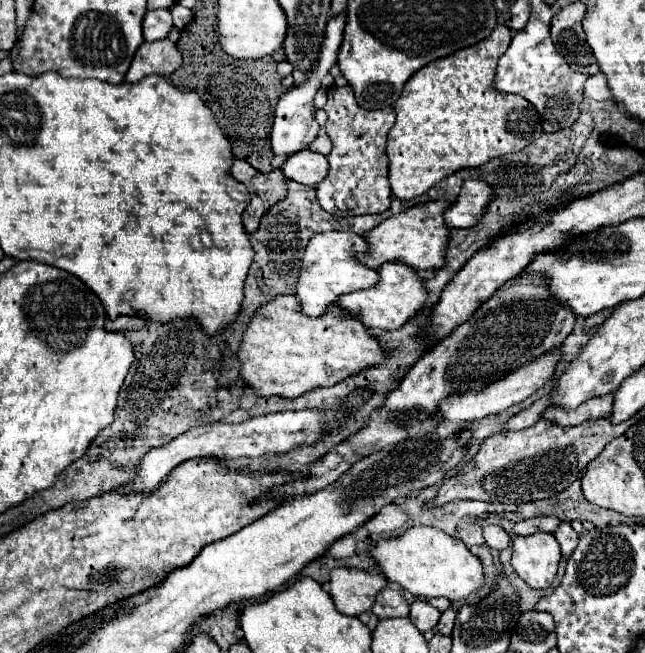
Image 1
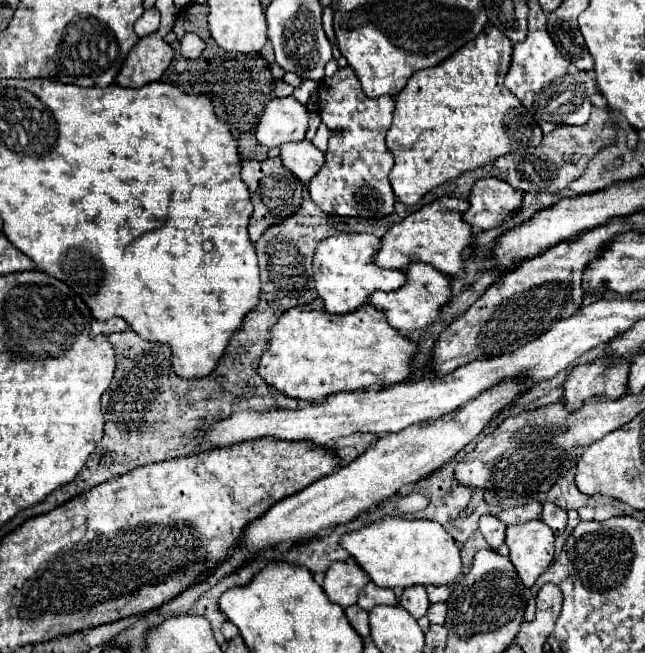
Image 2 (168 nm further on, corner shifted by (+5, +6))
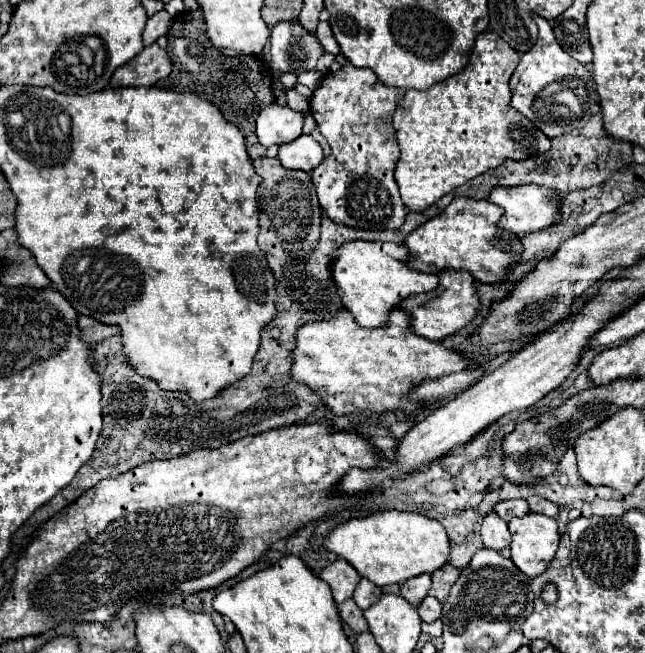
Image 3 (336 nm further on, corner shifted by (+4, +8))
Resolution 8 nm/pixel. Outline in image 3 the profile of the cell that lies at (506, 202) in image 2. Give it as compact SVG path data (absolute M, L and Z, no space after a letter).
M525 184L525 186L515 186L515 188L505 188L505 186L495 186L489 196L489 202L501 206L505 210L503 218L499 220L499 228L515 234L531 234L541 230L543 226L549 226L559 220L559 198L555 192L549 188L537 186L537 184Z

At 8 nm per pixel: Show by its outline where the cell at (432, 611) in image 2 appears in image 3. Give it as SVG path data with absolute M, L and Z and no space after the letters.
M427 596L427 598L417 606L417 610L419 610L419 616L421 616L423 622L435 622L435 620L439 620L439 616L441 616L441 602L435 600L433 596Z

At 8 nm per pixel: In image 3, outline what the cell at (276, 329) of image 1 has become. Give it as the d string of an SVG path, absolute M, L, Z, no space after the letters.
M337 310L335 316L321 322L307 322L297 328L295 348L291 354L291 380L297 380L311 388L321 400L325 400L325 406L335 416L351 416L351 414L363 414L371 410L373 414L395 410L395 408L407 408L407 392L411 386L419 384L419 380L425 378L439 378L451 372L463 370L467 364L465 360L449 350L443 348L441 342L431 342L423 336L417 336L409 326L409 316L401 310L391 310L387 326L379 328L363 328L351 320L351 314L347 310Z

